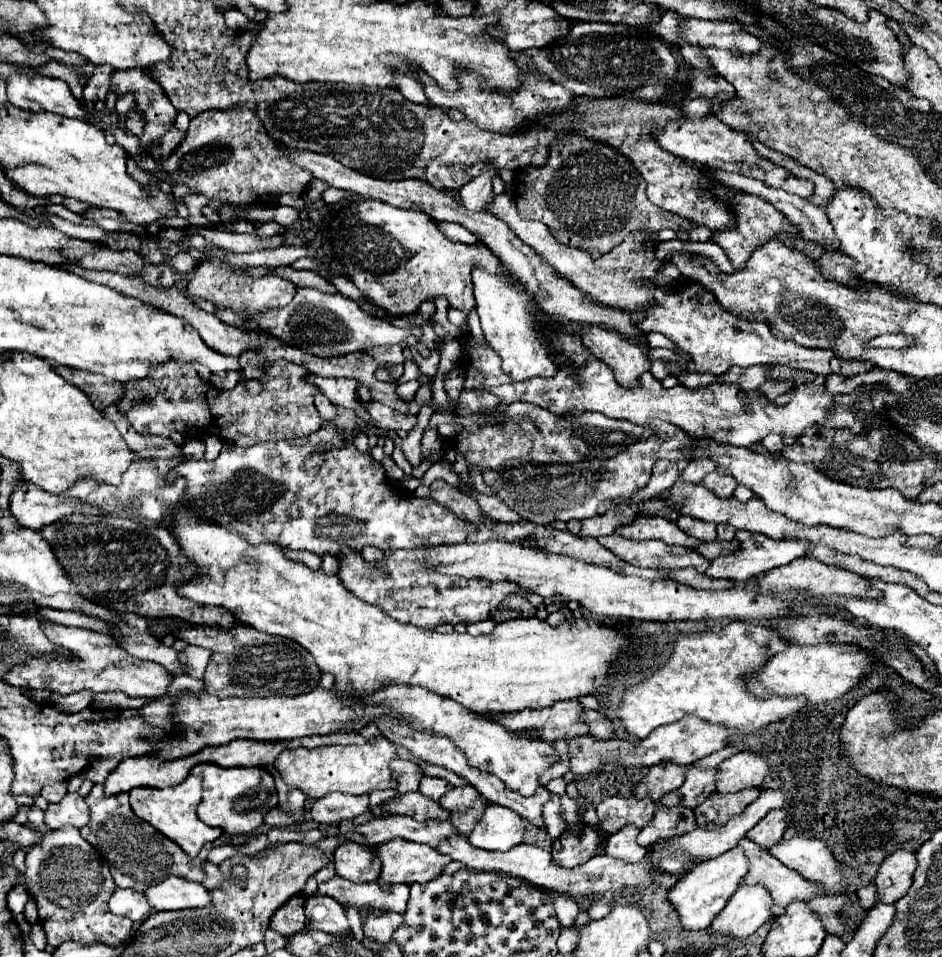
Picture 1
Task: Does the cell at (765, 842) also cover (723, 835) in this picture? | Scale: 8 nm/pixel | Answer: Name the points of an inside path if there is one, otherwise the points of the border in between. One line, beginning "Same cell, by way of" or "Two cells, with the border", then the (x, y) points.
Two cells, with the border (746, 837), (746, 834), (762, 818), (765, 818), (766, 814), (770, 813), (770, 810), (782, 808)

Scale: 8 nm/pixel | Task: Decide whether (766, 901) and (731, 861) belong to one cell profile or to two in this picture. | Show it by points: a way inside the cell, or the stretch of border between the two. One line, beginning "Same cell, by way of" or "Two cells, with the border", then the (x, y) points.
Two cells, with the border (709, 928), (714, 918), (718, 917), (718, 914), (730, 901), (732, 894), (741, 885)

